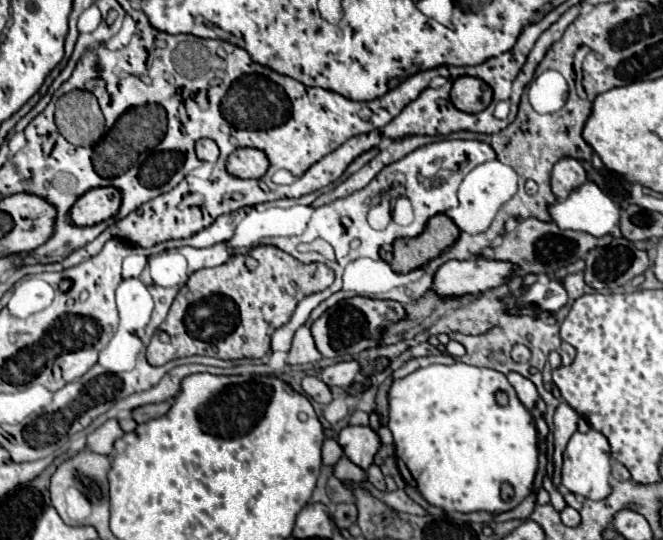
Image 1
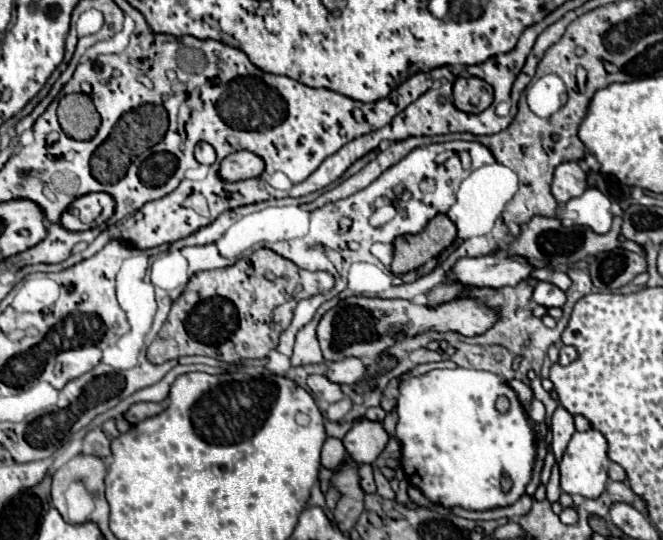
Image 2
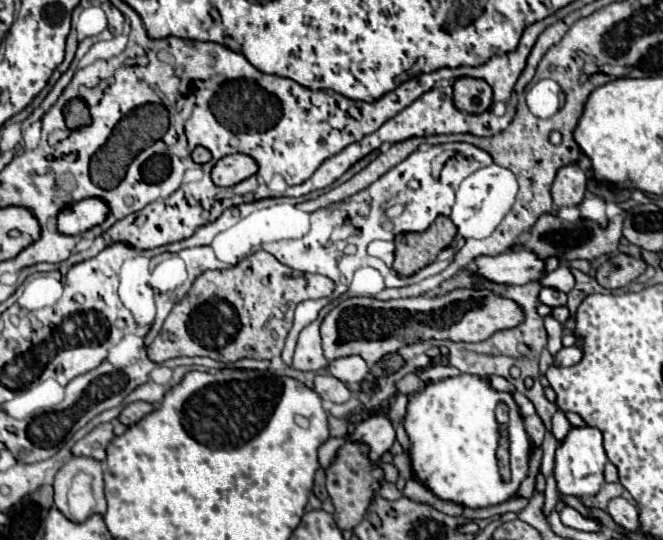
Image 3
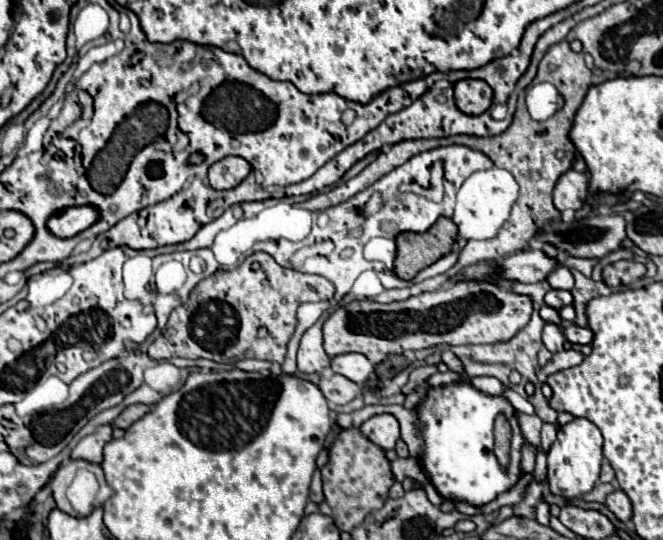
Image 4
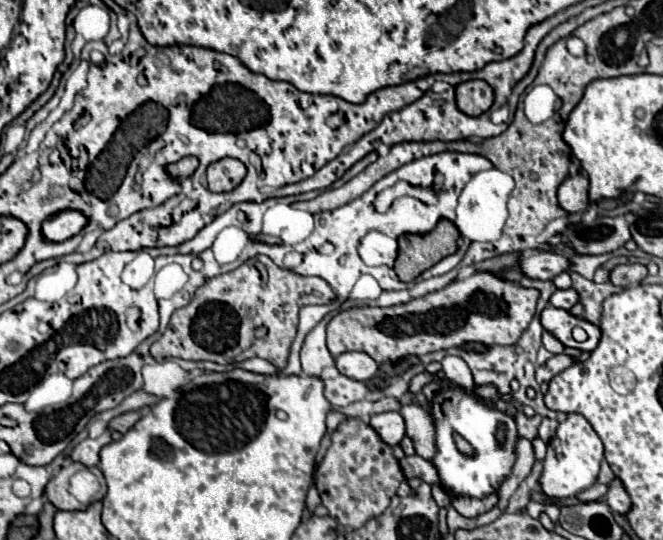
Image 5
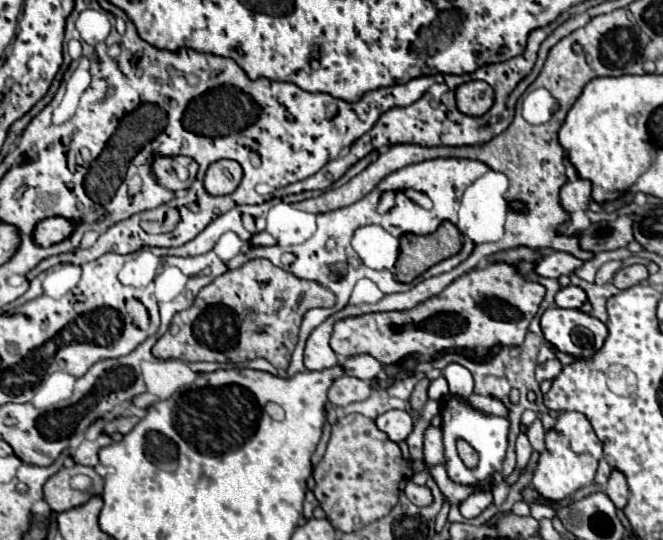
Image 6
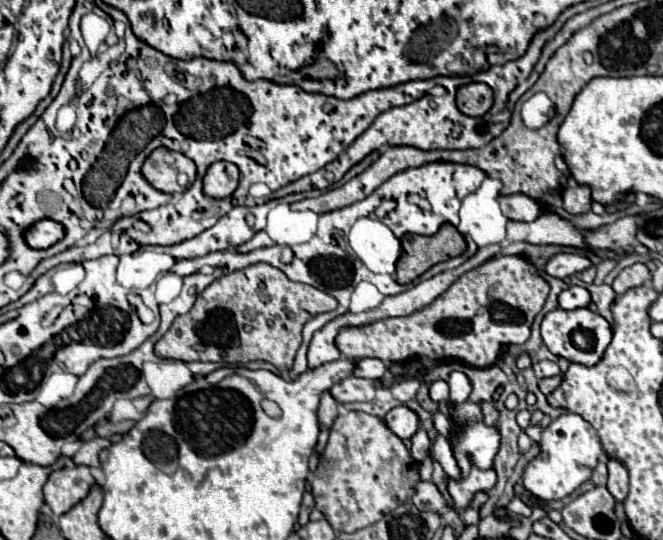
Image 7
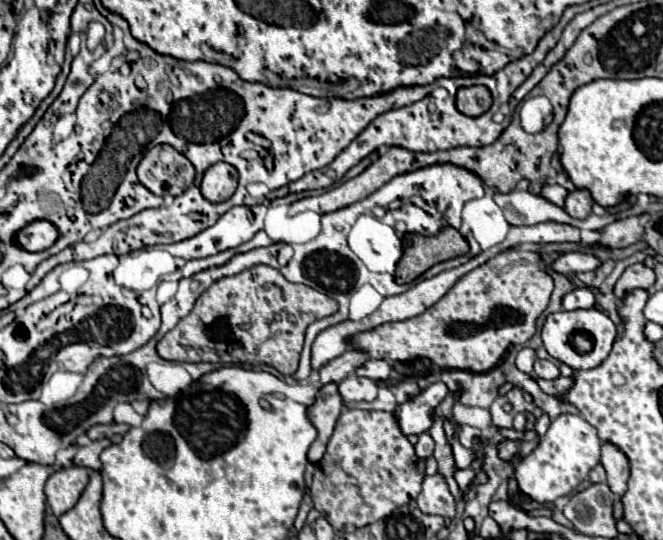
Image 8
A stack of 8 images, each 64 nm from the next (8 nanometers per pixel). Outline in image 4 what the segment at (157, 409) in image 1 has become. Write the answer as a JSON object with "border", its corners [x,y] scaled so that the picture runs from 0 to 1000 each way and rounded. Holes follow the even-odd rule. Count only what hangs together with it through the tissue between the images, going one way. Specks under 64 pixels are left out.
{"border":[[[214,748],[193,752],[193,756],[190,756],[190,759],[187,759],[175,778],[172,778],[172,789],[190,796],[190,793],[196,793],[205,778],[211,778],[223,759],[226,759],[226,756],[223,756],[223,752],[214,752]]]}

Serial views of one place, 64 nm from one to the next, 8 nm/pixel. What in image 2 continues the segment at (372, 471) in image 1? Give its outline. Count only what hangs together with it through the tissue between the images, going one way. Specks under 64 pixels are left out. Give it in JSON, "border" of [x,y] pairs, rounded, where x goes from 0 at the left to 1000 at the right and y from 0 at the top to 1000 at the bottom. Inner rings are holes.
{"border":[[[573,870],[564,874],[564,889],[567,889],[567,900],[570,900],[570,915],[573,915],[576,922],[585,922],[585,926],[594,926],[594,922],[597,922],[597,911],[591,907],[588,893],[576,881]]]}

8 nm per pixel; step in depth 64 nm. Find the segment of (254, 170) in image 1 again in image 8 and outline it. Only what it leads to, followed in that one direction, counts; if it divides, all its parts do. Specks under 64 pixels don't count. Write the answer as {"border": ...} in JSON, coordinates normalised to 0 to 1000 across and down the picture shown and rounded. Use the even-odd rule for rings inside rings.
{"border":[[[326,300],[308,319],[302,352],[305,363],[317,374],[338,374],[356,356],[356,344],[359,344],[359,319],[341,300]]]}

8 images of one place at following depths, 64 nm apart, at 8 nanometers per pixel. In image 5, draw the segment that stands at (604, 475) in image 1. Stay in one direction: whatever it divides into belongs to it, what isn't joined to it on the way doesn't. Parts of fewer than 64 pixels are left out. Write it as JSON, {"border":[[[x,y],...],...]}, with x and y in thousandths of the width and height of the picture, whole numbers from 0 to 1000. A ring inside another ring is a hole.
{"border":[[[851,767],[845,774],[839,807],[827,819],[827,837],[821,848],[821,870],[814,878],[814,904],[830,922],[857,922],[869,919],[875,907],[890,904],[899,893],[905,856],[911,848],[911,826],[878,767]]]}

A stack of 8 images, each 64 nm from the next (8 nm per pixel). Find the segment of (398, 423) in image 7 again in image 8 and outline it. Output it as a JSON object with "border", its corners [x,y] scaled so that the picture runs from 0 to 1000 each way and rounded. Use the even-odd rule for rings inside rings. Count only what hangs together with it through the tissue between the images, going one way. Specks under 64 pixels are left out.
{"border":[[[658,707],[640,722],[633,722],[633,730],[618,737],[615,744],[603,748],[597,756],[597,770],[603,778],[606,804],[612,804],[612,807],[637,804],[646,793],[652,793],[655,756],[676,733],[676,726],[679,722],[673,719],[670,707]]]}

